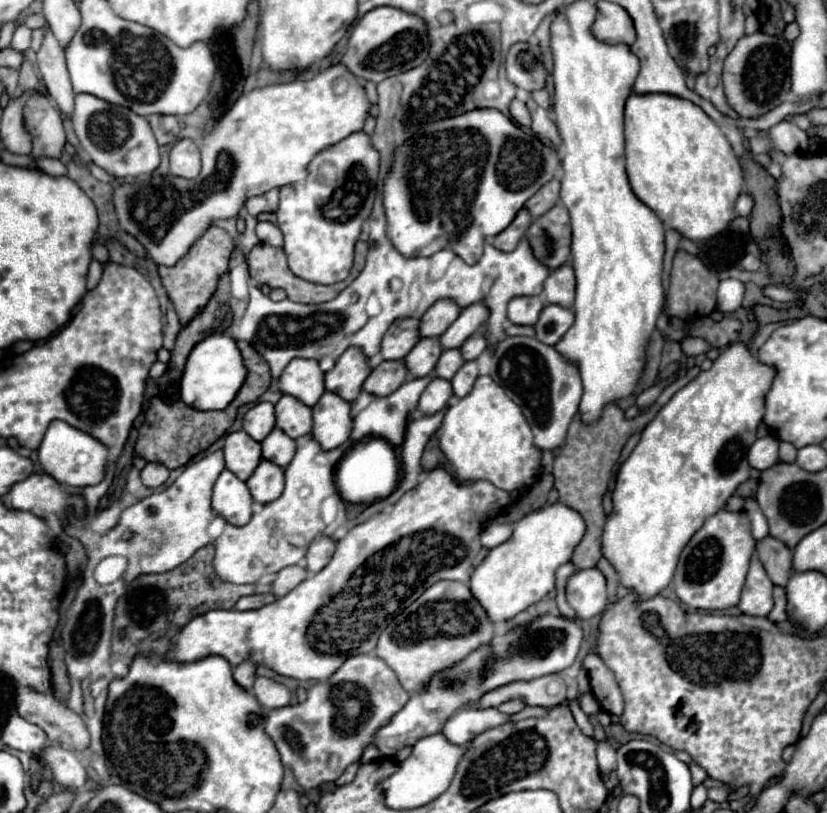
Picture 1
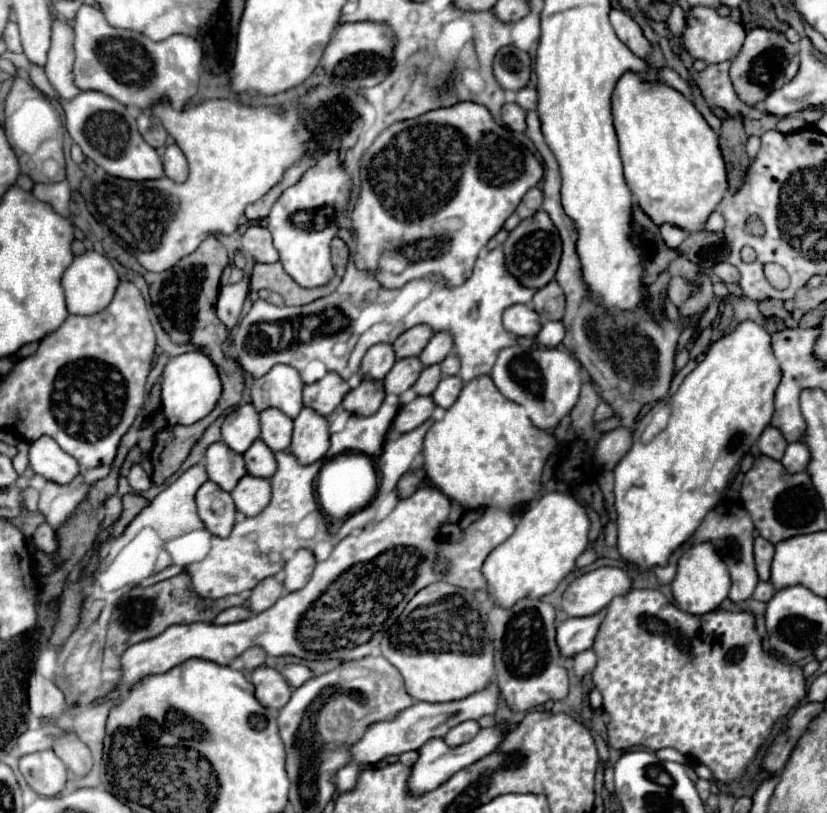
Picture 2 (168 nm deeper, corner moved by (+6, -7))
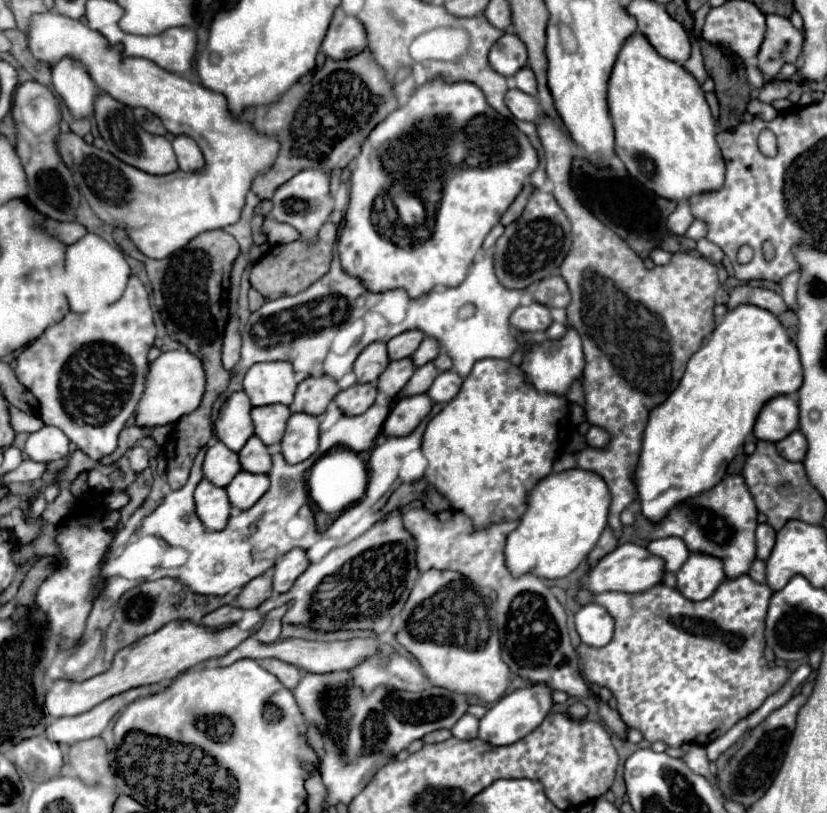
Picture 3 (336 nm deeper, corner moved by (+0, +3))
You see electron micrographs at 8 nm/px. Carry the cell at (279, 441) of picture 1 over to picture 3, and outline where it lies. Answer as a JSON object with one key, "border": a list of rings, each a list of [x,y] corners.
{"border":[[[251,436],[247,444],[239,450],[239,464],[241,470],[251,472],[251,474],[267,474],[271,468],[271,454],[257,436]]]}

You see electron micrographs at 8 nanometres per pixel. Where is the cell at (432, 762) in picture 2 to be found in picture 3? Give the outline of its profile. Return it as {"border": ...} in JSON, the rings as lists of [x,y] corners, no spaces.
{"border":[[[531,684],[527,688],[521,688],[521,690],[515,690],[507,696],[503,696],[481,718],[479,738],[493,744],[493,746],[507,746],[507,744],[513,744],[513,742],[521,740],[523,736],[533,732],[543,722],[543,718],[551,712],[551,708],[553,708],[551,694],[553,694],[553,690],[547,684]]]}

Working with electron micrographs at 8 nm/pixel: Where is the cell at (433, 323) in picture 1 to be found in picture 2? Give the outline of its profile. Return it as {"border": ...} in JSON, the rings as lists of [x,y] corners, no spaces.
{"border":[[[417,324],[413,328],[409,328],[407,332],[403,332],[395,342],[395,354],[397,358],[409,358],[409,356],[419,356],[423,352],[423,348],[427,346],[427,342],[431,340],[433,330],[427,324]]]}

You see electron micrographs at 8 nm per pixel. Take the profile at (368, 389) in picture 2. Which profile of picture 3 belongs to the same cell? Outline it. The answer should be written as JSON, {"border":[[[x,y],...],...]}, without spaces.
{"border":[[[353,384],[351,388],[339,392],[333,402],[339,406],[339,410],[345,416],[357,416],[365,412],[373,400],[377,398],[377,388],[375,384]]]}

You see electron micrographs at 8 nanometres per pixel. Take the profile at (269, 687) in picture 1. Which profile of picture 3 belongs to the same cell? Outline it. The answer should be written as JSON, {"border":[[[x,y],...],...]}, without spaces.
{"border":[[[265,658],[265,660],[259,660],[259,664],[261,664],[265,670],[269,670],[271,674],[275,674],[275,676],[281,680],[281,684],[285,684],[289,690],[293,690],[293,688],[299,684],[301,676],[303,676],[303,672],[301,672],[297,666],[287,664],[287,662],[283,662],[283,660]]]}

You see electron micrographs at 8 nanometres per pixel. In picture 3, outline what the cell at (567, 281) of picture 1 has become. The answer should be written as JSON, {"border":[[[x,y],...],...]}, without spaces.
{"border":[[[549,276],[541,280],[533,292],[533,300],[549,308],[567,308],[571,296],[565,280],[561,276]]]}

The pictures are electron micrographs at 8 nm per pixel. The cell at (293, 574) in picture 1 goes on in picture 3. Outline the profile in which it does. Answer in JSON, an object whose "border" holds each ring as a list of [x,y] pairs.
{"border":[[[269,574],[257,576],[249,584],[245,584],[245,588],[241,590],[241,594],[235,600],[235,606],[243,608],[243,610],[257,608],[271,596],[271,592],[273,592],[273,586],[271,586],[271,580],[269,580]]]}

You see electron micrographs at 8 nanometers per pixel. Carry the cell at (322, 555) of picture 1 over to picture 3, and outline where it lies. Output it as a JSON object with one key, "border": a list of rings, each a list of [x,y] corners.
{"border":[[[293,548],[287,554],[283,554],[273,566],[273,592],[287,592],[295,584],[295,580],[307,570],[307,566],[309,560],[305,556],[305,550]]]}

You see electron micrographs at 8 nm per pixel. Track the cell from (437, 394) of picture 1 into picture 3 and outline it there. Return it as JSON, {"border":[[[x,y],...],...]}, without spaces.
{"border":[[[427,394],[401,398],[391,408],[387,420],[383,422],[383,434],[393,436],[393,438],[407,436],[431,412],[431,406],[433,406],[433,402],[429,400]]]}

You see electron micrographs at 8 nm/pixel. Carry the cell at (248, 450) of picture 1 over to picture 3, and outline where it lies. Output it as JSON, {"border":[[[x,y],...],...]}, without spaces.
{"border":[[[219,440],[207,448],[203,462],[203,476],[211,484],[225,488],[239,470],[241,464],[237,464],[237,452],[229,452],[229,448],[225,448],[225,444],[221,444]]]}

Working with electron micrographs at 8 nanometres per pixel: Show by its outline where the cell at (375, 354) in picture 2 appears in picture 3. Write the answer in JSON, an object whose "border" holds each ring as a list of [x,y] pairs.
{"border":[[[373,342],[369,344],[355,360],[353,364],[353,372],[357,376],[359,384],[367,384],[367,382],[375,382],[377,376],[387,368],[389,364],[389,356],[385,352],[385,344],[383,342]]]}

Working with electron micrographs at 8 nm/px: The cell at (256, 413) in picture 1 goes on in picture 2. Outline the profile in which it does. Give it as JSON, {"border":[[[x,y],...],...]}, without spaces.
{"border":[[[245,404],[231,412],[223,422],[221,434],[229,448],[243,454],[259,438],[259,412],[255,406]]]}

